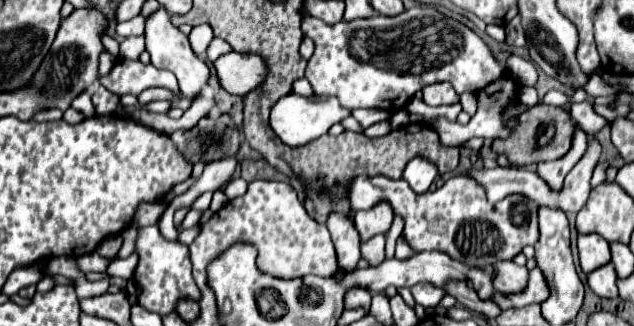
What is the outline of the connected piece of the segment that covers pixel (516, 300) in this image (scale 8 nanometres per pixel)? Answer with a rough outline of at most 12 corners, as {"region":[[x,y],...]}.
{"region":[[538,267],[530,271],[528,287],[518,295],[494,293],[492,299],[508,307],[544,303],[548,281]]}

